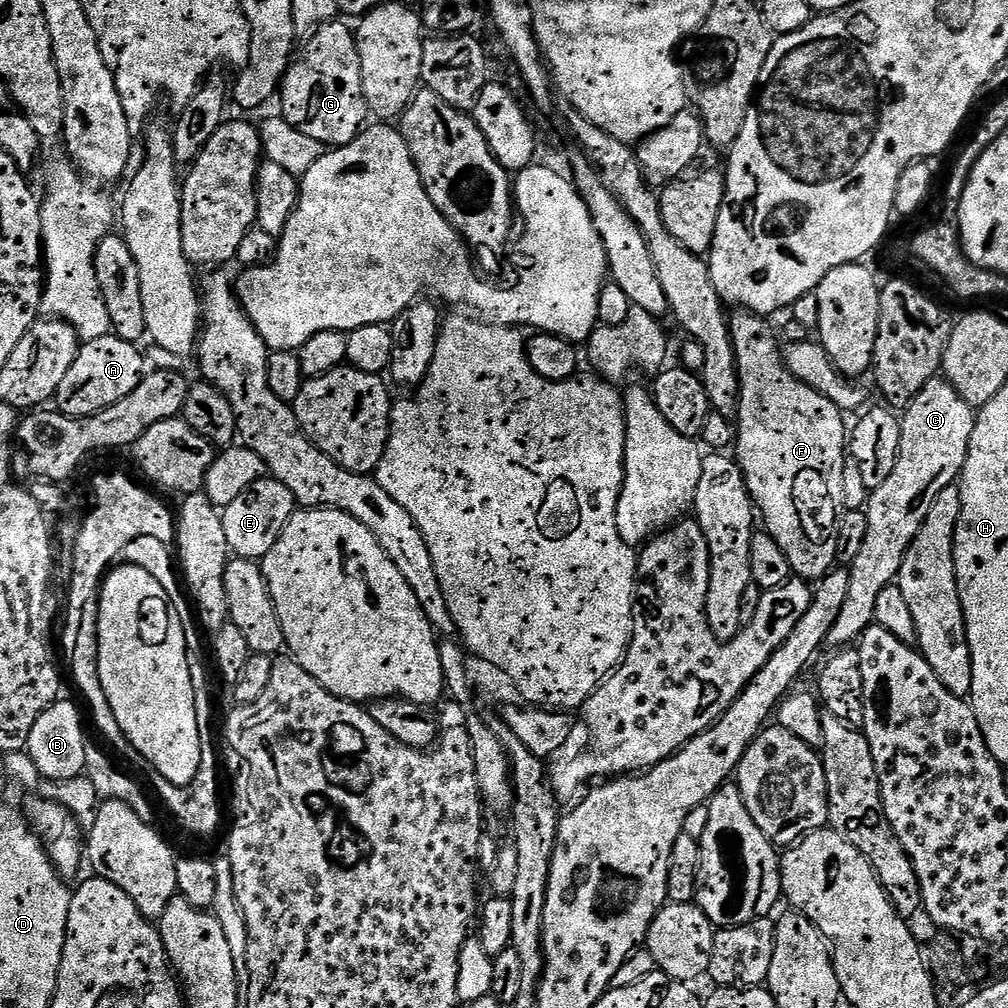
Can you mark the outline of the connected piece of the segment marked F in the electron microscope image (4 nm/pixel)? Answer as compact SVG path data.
M747 310L736 315L740 316L733 315L730 320L732 345L736 351L736 369L740 375L740 408L734 417L734 456L744 475L748 493L752 495L753 505L762 517L763 527L768 535L774 538L774 542L778 542L778 546L782 546L782 554L786 554L786 562L790 562L793 573L805 582L819 582L823 576L832 571L836 564L840 518L845 511L842 498L842 470L846 459L846 424L844 428L846 416L838 406L834 406L834 402L830 402L830 398L818 394L818 390L806 386L806 382L802 382L798 378L794 378L794 374L790 374L790 370L784 365L781 341L778 336L778 341L776 341L776 336L772 333L772 328L768 325L769 321L765 317L757 316Z

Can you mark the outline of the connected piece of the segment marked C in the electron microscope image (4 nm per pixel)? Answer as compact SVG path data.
M943 378L926 382L918 394L903 409L900 422L900 453L894 466L894 474L882 482L882 486L871 489L866 505L868 513L868 529L866 542L862 542L862 550L858 558L848 568L850 574L850 591L846 594L846 602L842 606L842 614L838 614L838 622L828 635L829 641L836 646L848 646L859 641L864 631L874 622L874 605L878 602L878 594L886 590L900 575L900 567L908 553L908 547L914 542L918 530L922 530L922 522L926 522L926 514L930 514L930 506L934 506L934 498L946 490L946 486L957 483L958 477L964 471L966 454L970 446L972 431L976 425L977 413L972 405L967 404L958 394L952 383Z

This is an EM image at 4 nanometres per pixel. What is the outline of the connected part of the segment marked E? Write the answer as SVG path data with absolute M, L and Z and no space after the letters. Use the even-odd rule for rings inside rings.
M271 478L254 482L254 486L242 490L242 494L222 510L222 526L226 529L229 553L242 560L263 561L264 556L274 550L274 542L278 542L282 530L286 530L297 510L294 494L290 494L282 482Z

